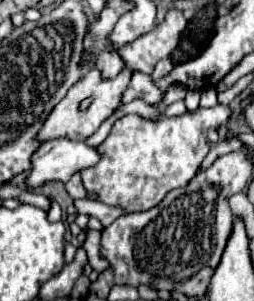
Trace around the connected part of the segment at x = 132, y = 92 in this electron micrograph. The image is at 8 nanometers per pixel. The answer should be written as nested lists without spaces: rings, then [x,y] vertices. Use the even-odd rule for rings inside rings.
[[[134,70],[134,74],[130,76],[130,86],[122,94],[122,104],[132,102],[134,98],[142,98],[144,102],[154,104],[154,102],[160,102],[162,96],[164,94],[154,86],[154,82],[148,74],[142,74],[140,70]]]

